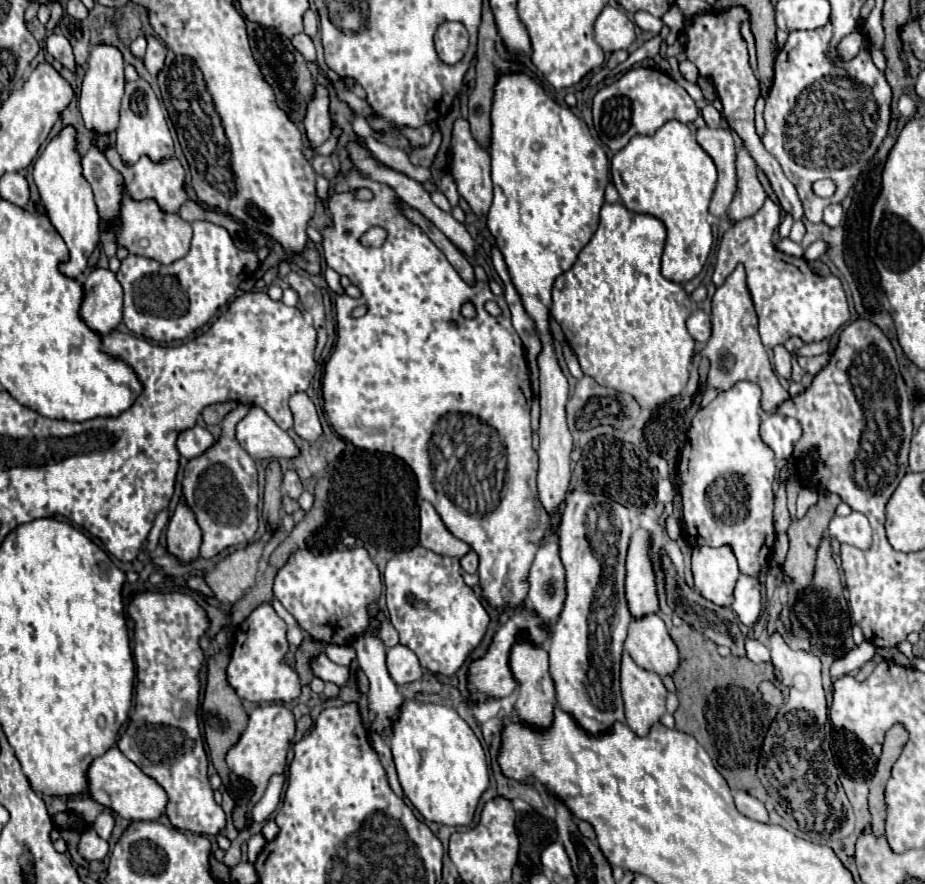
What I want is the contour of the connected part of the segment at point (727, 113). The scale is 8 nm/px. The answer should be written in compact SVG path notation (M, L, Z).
M729 7L727 11L707 11L703 15L697 15L691 19L691 25L683 27L683 33L687 35L687 43L685 43L685 55L691 63L697 65L699 75L707 77L715 91L719 101L723 103L723 117L727 117L727 123L733 131L739 133L739 137L743 139L743 145L749 149L751 157L757 161L757 167L769 177L773 191L779 197L779 203L783 207L783 211L791 213L795 219L803 219L803 205L801 199L797 195L797 191L793 189L793 183L785 177L781 165L777 163L777 159L765 151L765 147L761 145L761 137L755 133L755 125L753 125L753 105L759 97L759 81L753 75L753 69L749 67L749 53L747 53L747 43L741 37L741 25L743 21L749 19L749 13L745 7Z

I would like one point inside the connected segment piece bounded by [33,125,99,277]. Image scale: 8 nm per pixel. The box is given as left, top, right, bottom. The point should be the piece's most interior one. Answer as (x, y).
(64, 191)

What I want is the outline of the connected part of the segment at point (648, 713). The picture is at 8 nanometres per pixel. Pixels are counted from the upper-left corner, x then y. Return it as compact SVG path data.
M629 653L621 659L621 691L625 699L625 717L629 729L645 737L655 725L665 709L667 689L657 673L649 673L633 663Z

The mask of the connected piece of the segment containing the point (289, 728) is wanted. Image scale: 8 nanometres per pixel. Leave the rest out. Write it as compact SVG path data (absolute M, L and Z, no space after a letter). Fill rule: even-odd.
M277 703L261 705L249 715L249 725L243 731L239 743L227 753L227 765L233 773L249 779L255 785L251 805L255 805L263 797L269 777L285 771L285 759L287 759L287 751L291 747L293 735L295 735L295 717L291 709L287 709L285 705L277 705Z

